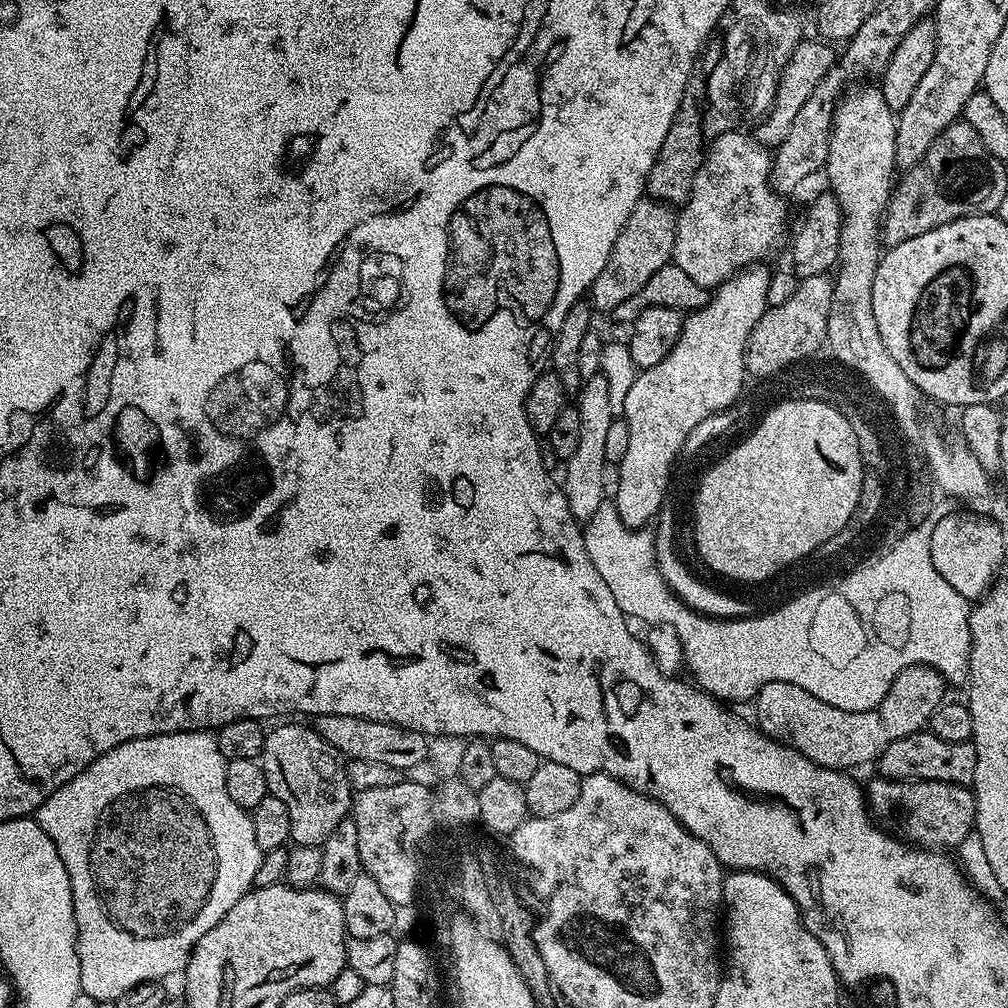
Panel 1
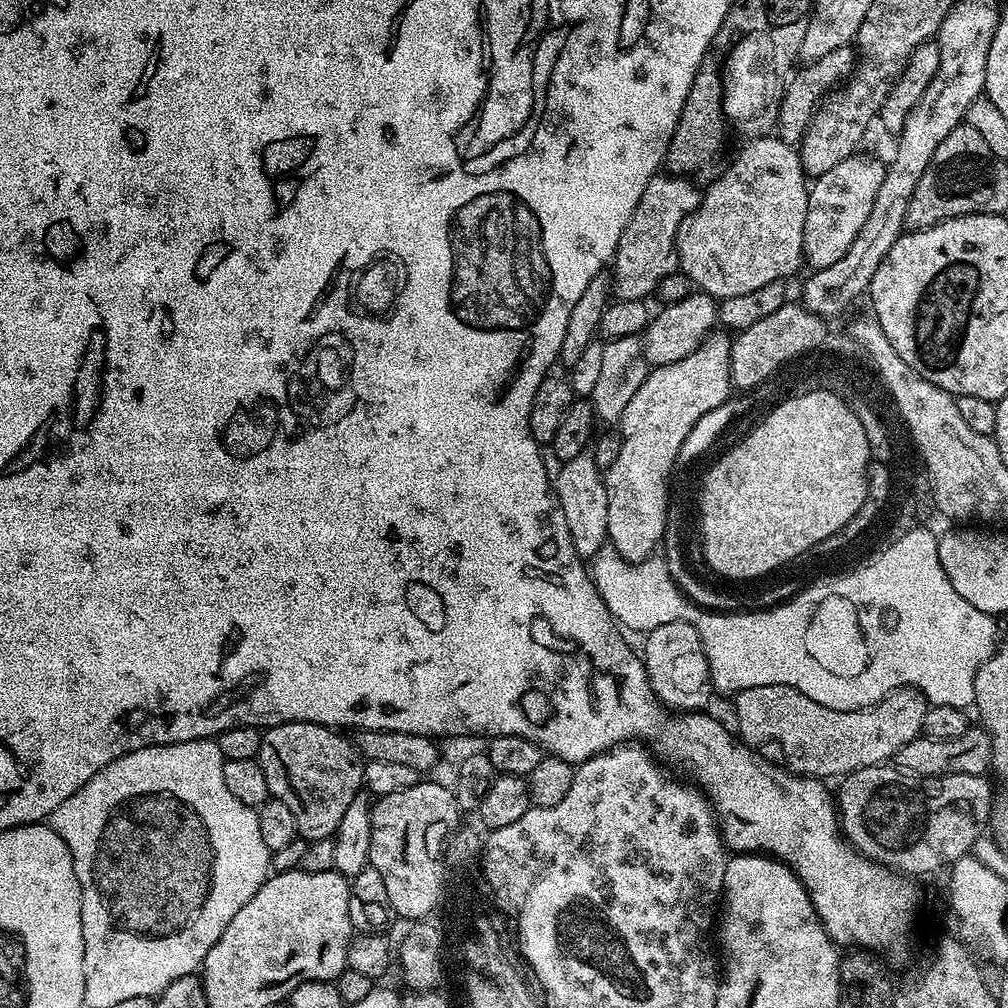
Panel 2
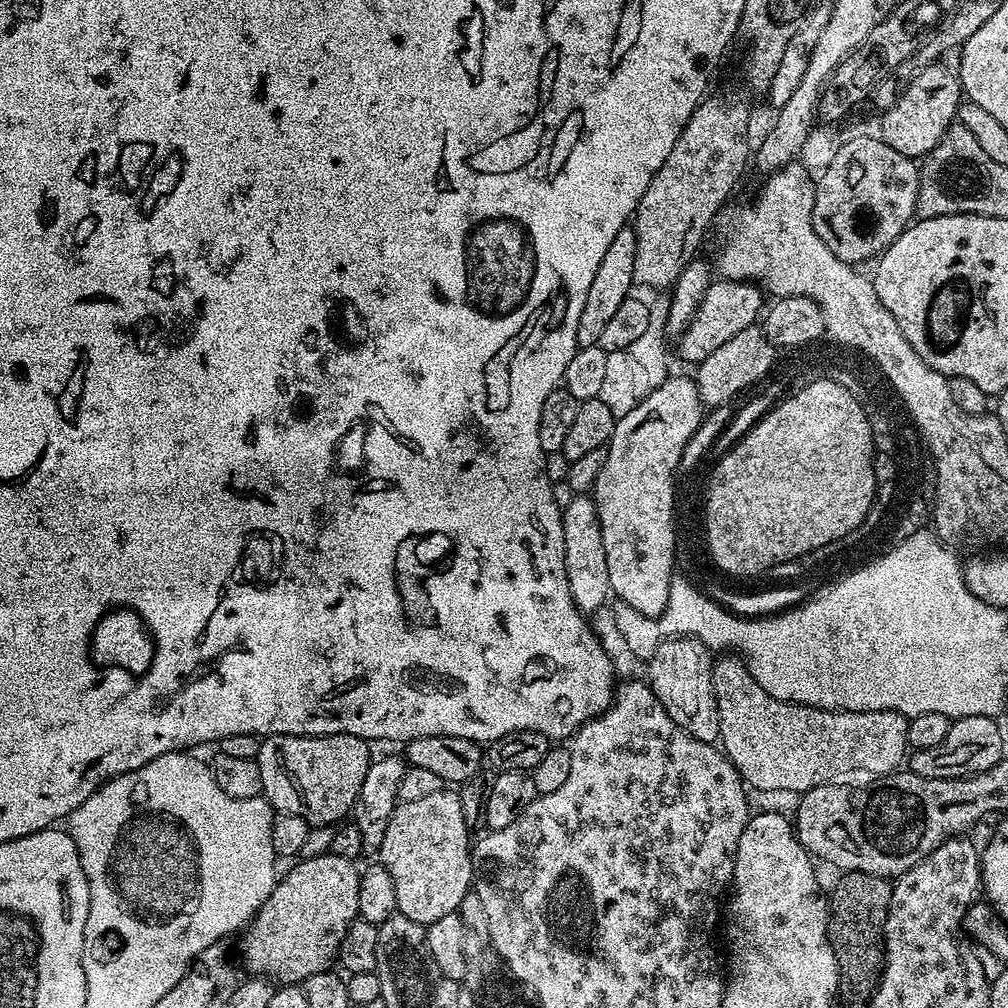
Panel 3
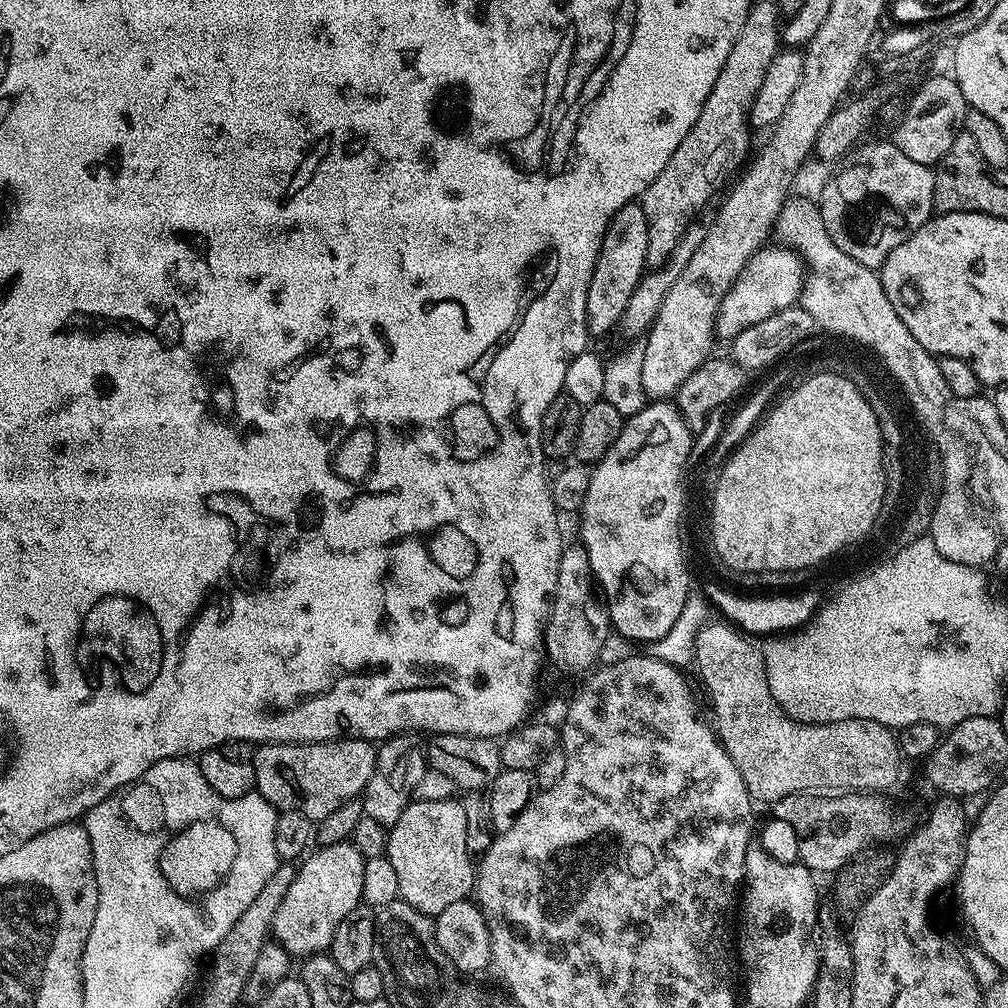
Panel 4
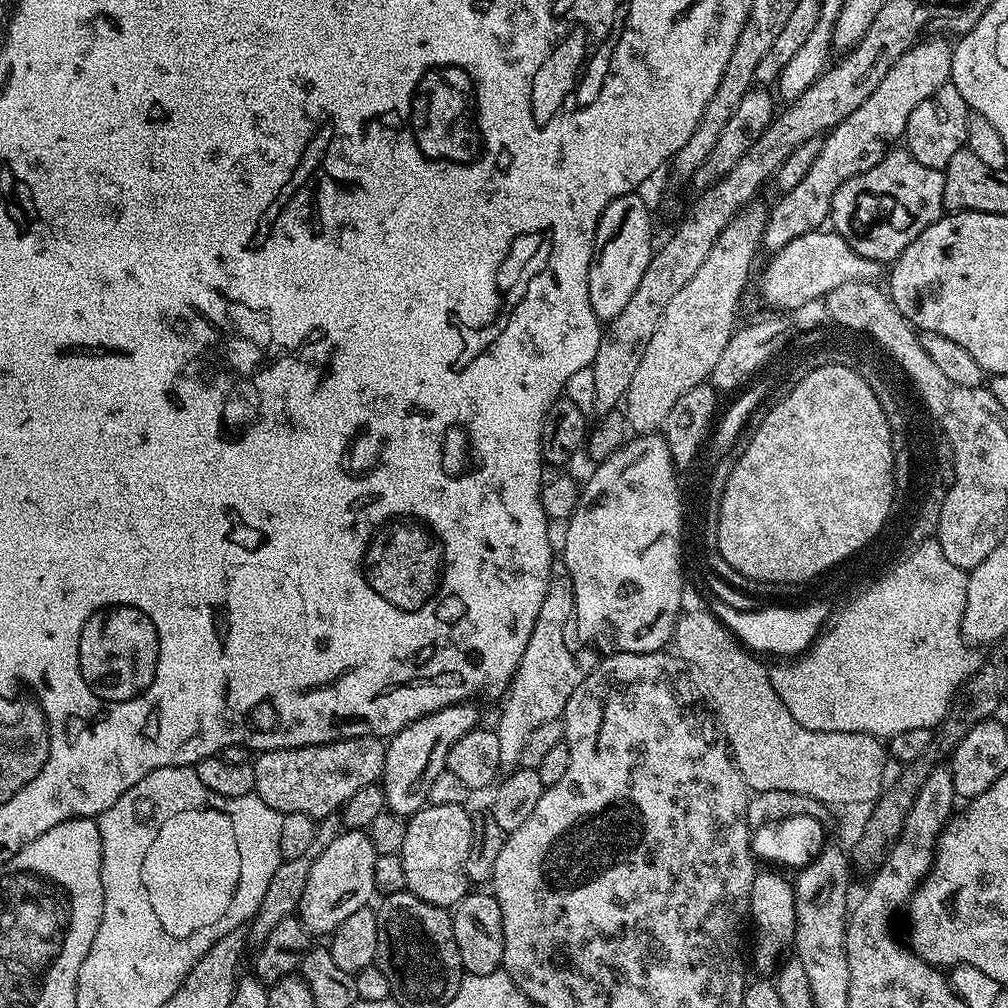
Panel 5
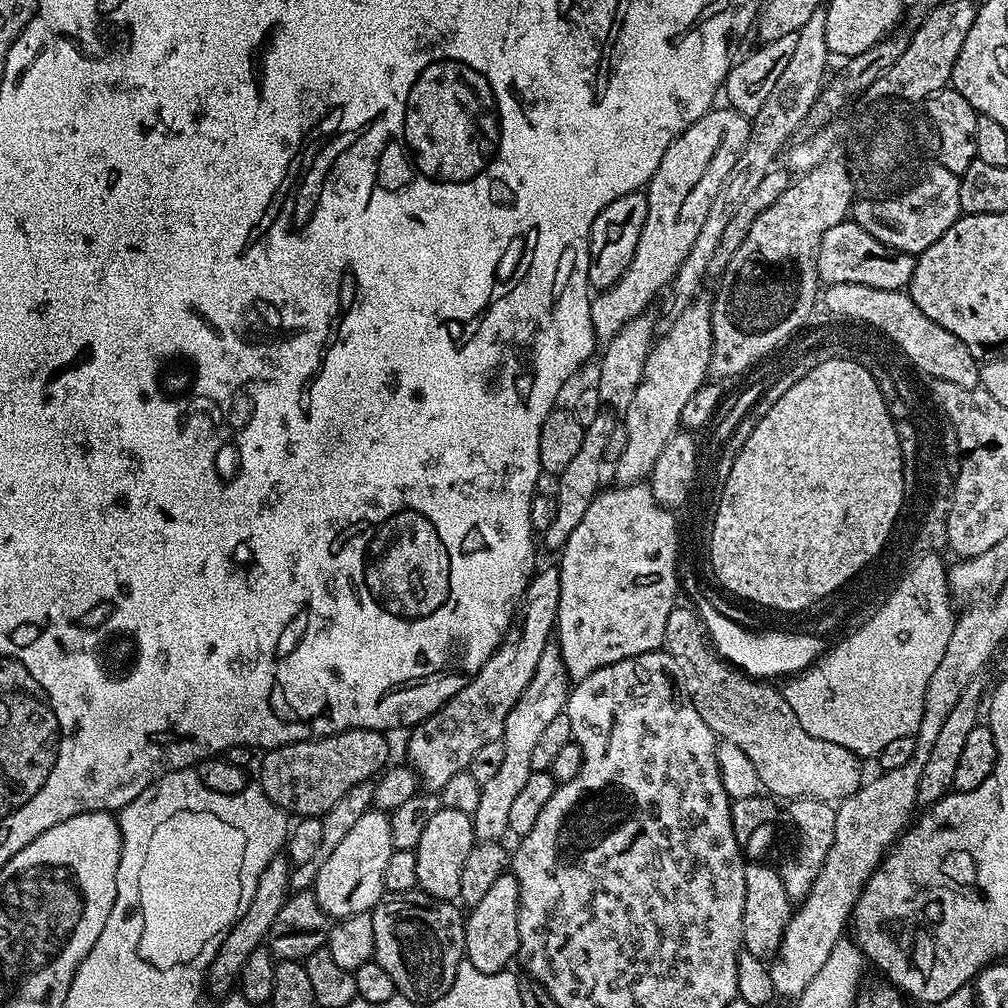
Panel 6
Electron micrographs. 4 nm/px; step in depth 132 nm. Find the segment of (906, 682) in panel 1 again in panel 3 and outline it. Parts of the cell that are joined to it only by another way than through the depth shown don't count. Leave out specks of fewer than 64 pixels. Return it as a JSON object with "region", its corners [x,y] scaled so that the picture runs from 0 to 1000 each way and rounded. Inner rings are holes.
{"region":[[[718,649],[706,660],[708,692],[711,693],[714,713],[713,737],[719,750],[735,770],[743,783],[755,782],[758,786],[790,786],[797,788],[816,778],[824,778],[841,772],[844,766],[862,766],[862,771],[880,770],[898,757],[901,741],[902,711],[884,706],[830,706],[823,702],[805,702],[799,698],[782,698],[768,692],[752,681],[744,669],[742,660],[730,649]]]}

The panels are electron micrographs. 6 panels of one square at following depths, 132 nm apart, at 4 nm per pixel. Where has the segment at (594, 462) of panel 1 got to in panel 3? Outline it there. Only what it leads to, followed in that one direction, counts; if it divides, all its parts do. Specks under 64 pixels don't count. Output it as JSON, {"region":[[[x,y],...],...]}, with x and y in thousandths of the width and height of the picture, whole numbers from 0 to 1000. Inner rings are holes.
{"region":[[[571,490],[558,504],[560,513],[560,557],[565,589],[576,609],[591,607],[605,595],[605,569],[601,565],[601,542],[597,542],[597,522],[593,518],[591,497],[586,491]]]}

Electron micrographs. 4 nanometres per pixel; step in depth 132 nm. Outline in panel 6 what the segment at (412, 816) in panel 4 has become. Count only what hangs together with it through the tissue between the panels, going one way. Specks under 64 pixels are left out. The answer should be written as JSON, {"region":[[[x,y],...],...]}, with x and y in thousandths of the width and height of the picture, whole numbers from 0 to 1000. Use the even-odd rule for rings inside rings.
{"region":[[[438,800],[435,808],[431,808],[431,813],[423,818],[419,832],[411,843],[415,851],[416,884],[433,893],[455,894],[454,871],[458,871],[458,858],[471,836],[472,822],[468,820],[468,811],[458,808],[458,804],[446,804]]]}

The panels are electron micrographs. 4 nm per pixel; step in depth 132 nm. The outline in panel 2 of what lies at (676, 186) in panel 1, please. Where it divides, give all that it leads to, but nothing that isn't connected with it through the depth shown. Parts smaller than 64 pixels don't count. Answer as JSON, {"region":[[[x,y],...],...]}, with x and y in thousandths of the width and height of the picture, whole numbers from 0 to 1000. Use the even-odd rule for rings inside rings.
{"region":[[[700,58],[694,63],[692,73],[688,75],[688,85],[685,87],[685,93],[681,95],[681,105],[677,105],[677,113],[669,129],[669,137],[665,141],[663,152],[659,154],[662,170],[668,175],[686,177],[688,180],[709,179],[720,166],[718,123],[720,124],[718,77],[712,63],[710,67],[706,58]]]}

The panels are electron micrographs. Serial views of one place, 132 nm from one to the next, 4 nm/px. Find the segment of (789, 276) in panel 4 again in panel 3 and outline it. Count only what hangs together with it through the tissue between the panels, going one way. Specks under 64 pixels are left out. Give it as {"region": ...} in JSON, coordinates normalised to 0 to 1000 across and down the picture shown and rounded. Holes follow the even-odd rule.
{"region":[[[707,277],[688,315],[673,335],[676,355],[684,363],[695,361],[700,355],[704,355],[704,351],[708,351],[712,343],[724,339],[728,331],[736,331],[736,327],[747,324],[755,316],[756,307],[759,305],[758,298],[760,299],[759,291],[743,279]],[[754,305],[756,305],[755,310]]]}

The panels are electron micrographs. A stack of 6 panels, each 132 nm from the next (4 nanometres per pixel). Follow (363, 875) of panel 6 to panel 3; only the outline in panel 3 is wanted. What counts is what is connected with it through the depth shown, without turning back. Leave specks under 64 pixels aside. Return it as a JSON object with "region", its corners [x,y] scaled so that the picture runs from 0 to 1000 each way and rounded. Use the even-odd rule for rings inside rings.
{"region":[[[323,848],[315,851],[308,851],[307,853],[298,853],[286,865],[286,870],[279,872],[275,876],[274,881],[268,887],[268,891],[264,891],[264,895],[250,910],[248,916],[245,918],[242,929],[242,956],[250,966],[257,966],[266,969],[271,974],[277,974],[282,978],[297,977],[304,970],[308,970],[308,966],[315,966],[316,964],[326,963],[330,959],[331,953],[334,951],[337,936],[339,931],[343,931],[343,923],[349,918],[350,913],[355,909],[355,875],[357,874],[358,862],[352,861],[354,858],[350,854],[339,851],[338,849]]]}

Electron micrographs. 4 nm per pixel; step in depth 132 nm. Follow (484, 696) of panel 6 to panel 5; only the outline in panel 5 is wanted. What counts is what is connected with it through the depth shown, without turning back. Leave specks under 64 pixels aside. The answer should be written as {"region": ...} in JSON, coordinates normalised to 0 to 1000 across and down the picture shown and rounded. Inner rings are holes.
{"region":[[[468,696],[447,698],[434,706],[423,708],[419,712],[407,716],[400,724],[384,735],[381,743],[381,768],[379,771],[381,797],[384,805],[404,812],[425,798],[427,779],[431,777],[431,772],[435,772],[435,768],[442,765],[446,740],[450,736],[454,736],[454,732],[458,732],[458,728],[470,725],[477,717],[476,706],[470,699],[471,697]]]}

